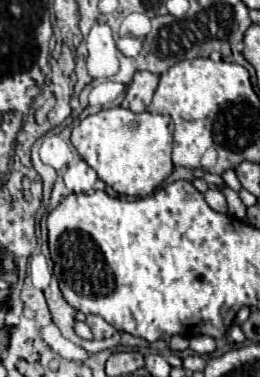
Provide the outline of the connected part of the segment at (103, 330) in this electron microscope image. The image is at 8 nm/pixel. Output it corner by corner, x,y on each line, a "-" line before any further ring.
88,315
86,323
88,323
88,327
92,329
92,333
94,333
94,339
112,337
112,335
116,333
116,329
114,329
110,323
106,323
102,317
98,317
98,315

